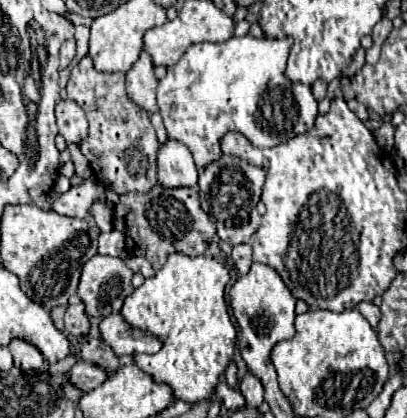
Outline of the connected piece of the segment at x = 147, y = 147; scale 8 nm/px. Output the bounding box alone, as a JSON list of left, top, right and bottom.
[68,56,158,196]

